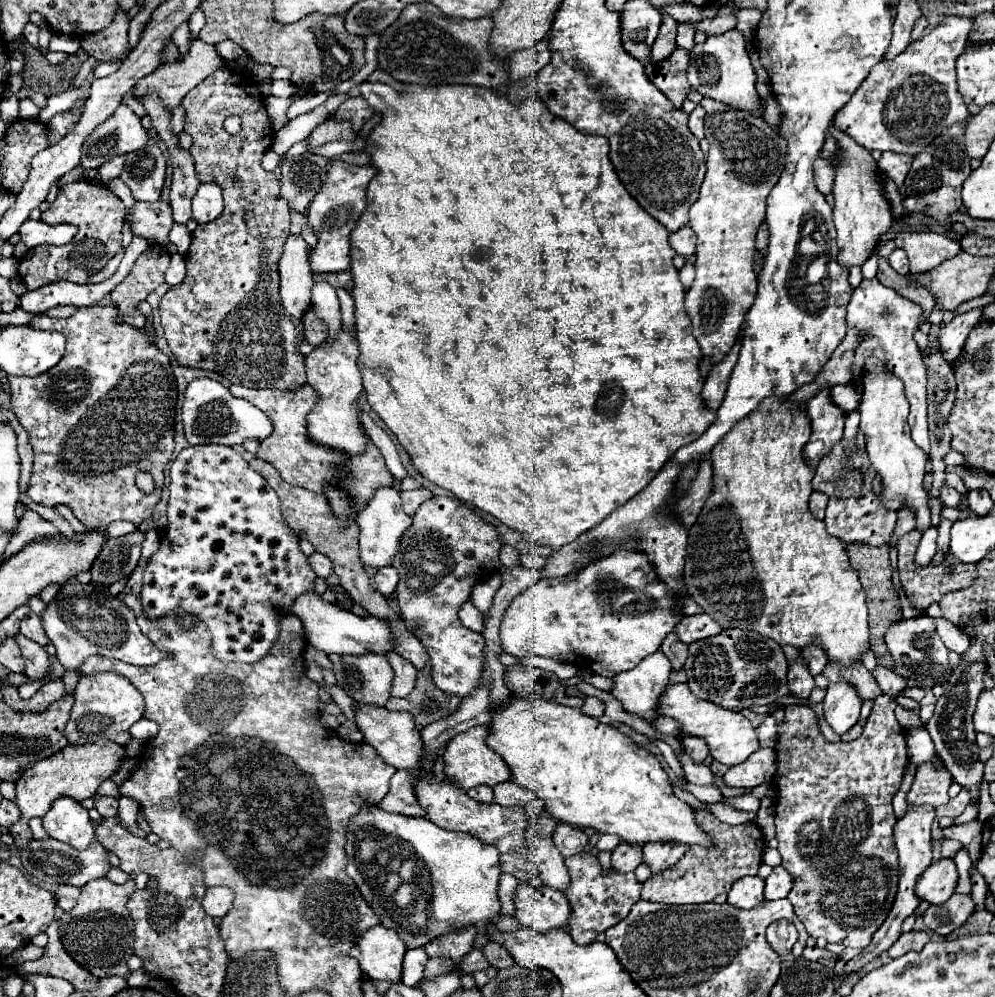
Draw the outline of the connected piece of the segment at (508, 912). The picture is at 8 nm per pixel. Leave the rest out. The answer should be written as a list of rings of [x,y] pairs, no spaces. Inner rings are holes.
[[[500,874],[500,886],[498,886],[498,894],[500,894],[500,906],[502,906],[502,916],[512,916],[514,912],[514,904],[512,904],[512,894],[514,888],[518,886],[518,880],[514,876],[508,874]]]

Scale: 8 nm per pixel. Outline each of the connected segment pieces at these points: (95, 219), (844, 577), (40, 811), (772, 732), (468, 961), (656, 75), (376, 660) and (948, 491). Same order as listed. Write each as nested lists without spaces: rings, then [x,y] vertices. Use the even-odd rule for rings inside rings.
[[[84,180],[64,184],[50,208],[42,212],[40,220],[50,226],[74,224],[78,226],[78,232],[64,246],[42,246],[40,250],[28,250],[28,254],[20,260],[18,270],[26,288],[36,290],[58,280],[86,284],[88,276],[100,272],[108,264],[108,260],[120,250],[124,210],[126,206],[122,204],[122,200],[106,190],[102,184],[92,184]]]
[[[766,398],[760,402],[752,414],[748,414],[740,424],[736,424],[710,452],[712,458],[712,470],[716,474],[716,486],[712,488],[712,494],[708,496],[708,502],[704,504],[704,510],[700,512],[698,520],[688,532],[688,548],[686,548],[686,568],[684,568],[684,582],[688,588],[688,594],[694,598],[696,604],[704,608],[706,614],[710,614],[720,626],[724,628],[748,628],[756,630],[762,636],[774,638],[778,644],[792,644],[796,648],[804,648],[808,644],[818,642],[830,660],[836,660],[844,666],[850,666],[854,660],[860,660],[860,654],[868,648],[868,610],[866,610],[866,598],[864,590],[860,586],[858,574],[852,570],[848,562],[848,554],[844,544],[838,538],[832,538],[822,520],[816,520],[812,512],[808,510],[808,498],[812,494],[812,478],[816,470],[804,460],[804,446],[810,438],[810,418],[804,406],[796,406],[796,402],[788,402],[788,398]]]
[[[92,742],[88,746],[72,746],[68,744],[64,750],[56,752],[52,758],[44,758],[28,768],[22,778],[16,782],[16,804],[22,812],[20,820],[10,828],[10,834],[16,838],[16,846],[24,848],[32,840],[28,820],[34,816],[44,816],[50,804],[60,796],[70,796],[74,800],[92,798],[106,778],[114,776],[124,764],[126,748],[114,742]]]
[[[767,715],[763,723],[756,728],[760,743],[772,743],[778,738],[777,724],[773,715]]]
[[[470,950],[470,954],[464,956],[462,962],[460,962],[462,974],[472,974],[472,972],[484,970],[484,968],[488,968],[488,966],[490,966],[490,964],[488,964],[488,960],[484,958],[484,954],[482,954],[480,950]]]
[[[676,48],[668,58],[664,58],[664,62],[644,64],[646,76],[658,90],[662,90],[670,98],[670,102],[676,108],[682,108],[682,102],[690,92],[686,70],[688,70],[688,50],[684,48]]]
[[[362,654],[342,656],[342,662],[334,666],[338,686],[356,702],[384,706],[390,698],[394,672],[390,670],[386,654]]]
[[[942,486],[940,488],[940,500],[946,504],[946,506],[952,506],[952,508],[956,508],[958,504],[960,504],[960,498],[962,498],[962,494],[958,494],[954,488],[950,488],[950,486]]]

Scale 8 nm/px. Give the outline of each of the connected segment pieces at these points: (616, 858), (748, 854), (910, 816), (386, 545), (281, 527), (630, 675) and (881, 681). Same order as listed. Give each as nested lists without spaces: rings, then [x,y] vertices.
[[[620,842],[612,852],[612,868],[616,872],[632,872],[642,862],[642,848],[640,846],[624,846]]]
[[[696,808],[694,810],[696,820],[700,822],[700,828],[712,838],[712,846],[692,846],[690,852],[686,852],[676,866],[670,866],[668,870],[660,874],[652,874],[642,888],[642,900],[648,902],[660,902],[660,904],[702,904],[712,902],[714,896],[722,892],[730,892],[732,884],[738,878],[754,876],[762,864],[762,852],[764,852],[764,836],[760,828],[754,822],[730,826],[720,822],[710,810]]]
[[[908,806],[906,814],[902,818],[898,818],[896,826],[894,826],[894,838],[896,838],[896,848],[900,854],[900,884],[898,884],[898,894],[892,906],[892,912],[888,914],[886,922],[878,928],[878,932],[874,934],[872,942],[854,958],[846,964],[846,972],[852,970],[860,970],[864,964],[872,962],[874,958],[878,958],[882,952],[886,952],[898,938],[900,938],[900,926],[902,922],[914,914],[914,910],[918,908],[920,900],[914,894],[914,886],[918,876],[922,874],[922,870],[932,864],[932,836],[930,836],[930,828],[932,828],[932,820],[934,820],[934,806]]]
[[[378,488],[372,496],[372,500],[366,504],[364,510],[356,516],[358,528],[360,528],[360,560],[362,564],[368,564],[370,568],[378,570],[382,566],[388,566],[392,562],[392,556],[398,550],[400,538],[404,530],[412,524],[412,518],[404,514],[400,504],[400,492],[396,488]]]
[[[204,444],[204,446],[188,446],[184,448],[178,458],[174,460],[172,468],[170,468],[170,502],[168,502],[168,526],[162,534],[162,546],[160,550],[152,556],[148,568],[144,570],[144,588],[142,588],[142,606],[144,612],[148,614],[148,618],[158,620],[162,616],[166,616],[170,610],[188,610],[192,614],[198,616],[198,620],[202,624],[208,626],[210,634],[212,634],[212,650],[216,654],[218,660],[222,662],[258,662],[260,658],[264,658],[268,654],[268,650],[272,648],[274,640],[278,638],[278,622],[284,614],[288,614],[290,604],[294,602],[296,596],[314,590],[314,580],[316,574],[308,564],[308,556],[300,550],[298,546],[298,538],[296,534],[286,526],[282,514],[280,514],[280,500],[276,496],[276,492],[268,486],[268,482],[264,478],[260,478],[260,474],[254,474],[254,470],[246,464],[246,460],[228,446],[218,446],[218,444]]]
[[[658,650],[652,656],[644,658],[636,668],[616,674],[612,694],[622,702],[622,708],[628,714],[652,722],[658,718],[656,702],[664,694],[670,676],[670,660]]]
[[[876,666],[874,670],[872,670],[872,676],[876,676],[876,682],[878,682],[878,686],[884,690],[884,694],[888,694],[888,696],[892,696],[892,698],[896,698],[896,696],[900,696],[900,692],[904,690],[904,678],[902,676],[898,676],[894,670],[890,670],[890,668],[884,668],[884,666]]]

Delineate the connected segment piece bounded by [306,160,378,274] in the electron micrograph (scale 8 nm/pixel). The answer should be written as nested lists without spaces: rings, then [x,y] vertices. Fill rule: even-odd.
[[[342,160],[328,164],[326,182],[306,210],[308,222],[318,232],[318,246],[310,258],[310,268],[314,274],[342,272],[350,266],[350,232],[366,208],[366,186],[376,172],[378,170],[374,166],[352,166]]]

